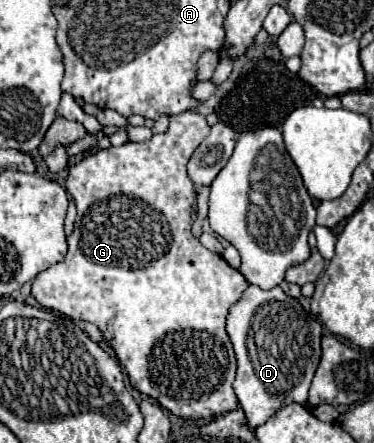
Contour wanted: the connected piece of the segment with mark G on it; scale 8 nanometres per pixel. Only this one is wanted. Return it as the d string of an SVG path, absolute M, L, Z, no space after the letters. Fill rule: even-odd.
M185 111L181 115L171 117L171 125L167 129L167 133L161 135L153 135L149 141L145 143L125 143L121 147L109 147L109 149L101 149L89 157L85 157L83 161L75 163L69 167L69 175L65 179L65 191L73 197L75 205L77 205L77 221L75 221L75 231L67 237L69 243L69 251L65 255L65 259L61 263L51 265L49 269L41 271L31 285L31 295L35 297L35 301L51 311L57 311L69 319L77 319L77 321L89 321L93 325L99 327L99 331L103 333L105 341L111 345L117 361L121 363L121 367L127 371L131 385L157 399L159 405L163 405L165 409L169 409L173 415L181 417L181 419L205 419L205 417L213 417L213 415L225 415L233 409L239 407L235 391L233 391L233 379L235 379L235 353L231 347L231 341L225 333L225 319L227 319L227 311L229 307L243 295L243 291L249 287L249 283L245 283L245 277L233 269L221 255L211 253L209 249L205 249L197 237L191 235L191 215L193 215L193 203L195 203L195 185L187 175L187 161L191 159L193 151L199 147L199 143L205 139L205 135L209 135L209 125L205 121L205 115L201 113L193 113L193 111Z

